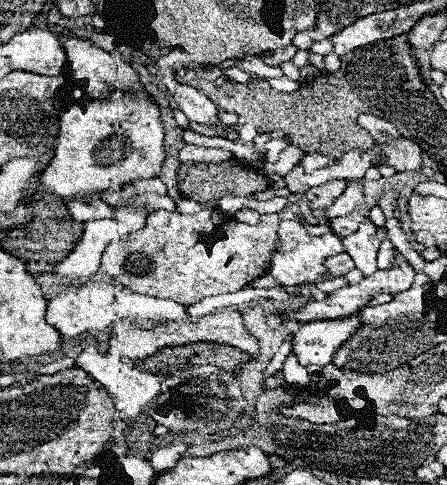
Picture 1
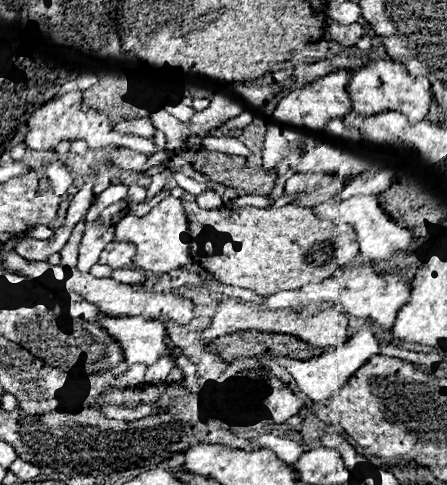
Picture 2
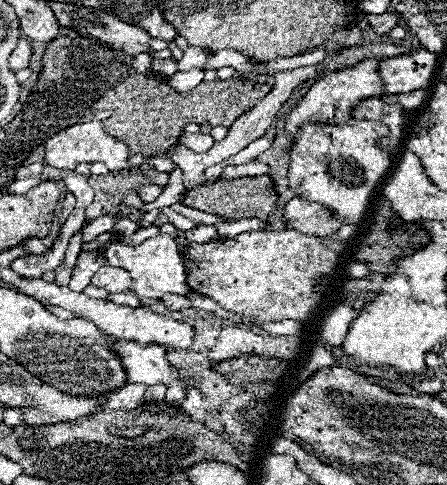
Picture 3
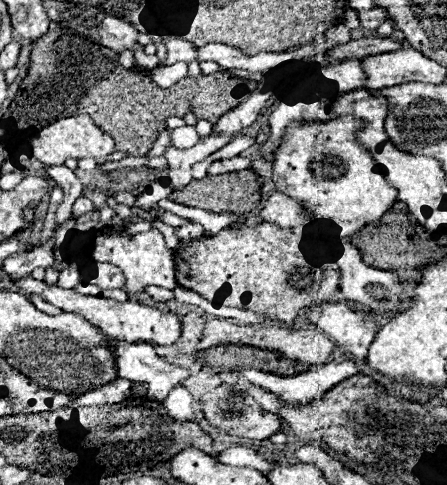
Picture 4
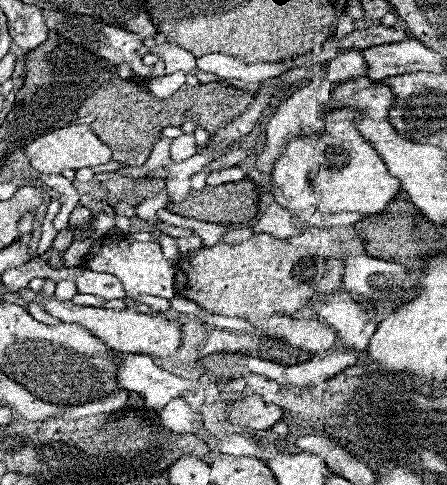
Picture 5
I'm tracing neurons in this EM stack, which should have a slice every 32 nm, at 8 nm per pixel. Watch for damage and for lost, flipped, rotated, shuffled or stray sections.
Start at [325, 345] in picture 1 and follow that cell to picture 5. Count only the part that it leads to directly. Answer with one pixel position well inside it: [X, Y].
[142, 374]

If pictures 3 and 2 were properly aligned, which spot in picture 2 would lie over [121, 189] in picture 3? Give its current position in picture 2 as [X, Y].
[103, 164]

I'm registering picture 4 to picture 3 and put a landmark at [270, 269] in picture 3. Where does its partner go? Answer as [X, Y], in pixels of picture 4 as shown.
[249, 261]

